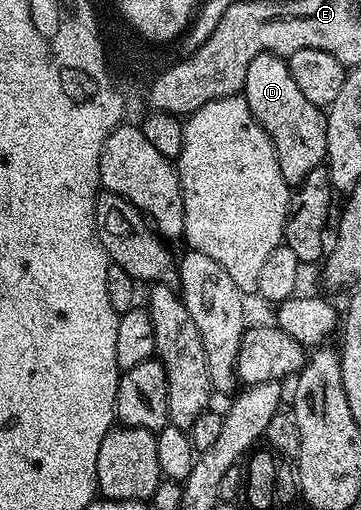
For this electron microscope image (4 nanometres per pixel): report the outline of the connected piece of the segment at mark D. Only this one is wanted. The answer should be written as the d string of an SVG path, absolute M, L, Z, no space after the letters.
M271 52L252 58L248 74L244 74L244 82L246 101L254 120L274 143L284 182L291 186L302 184L312 170L323 167L326 159L326 112L304 98L304 93L292 79L289 63Z

